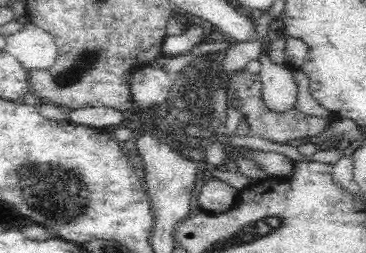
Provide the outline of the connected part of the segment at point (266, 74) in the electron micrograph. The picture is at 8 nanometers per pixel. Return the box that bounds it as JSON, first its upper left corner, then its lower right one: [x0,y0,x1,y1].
[258,53,297,114]

